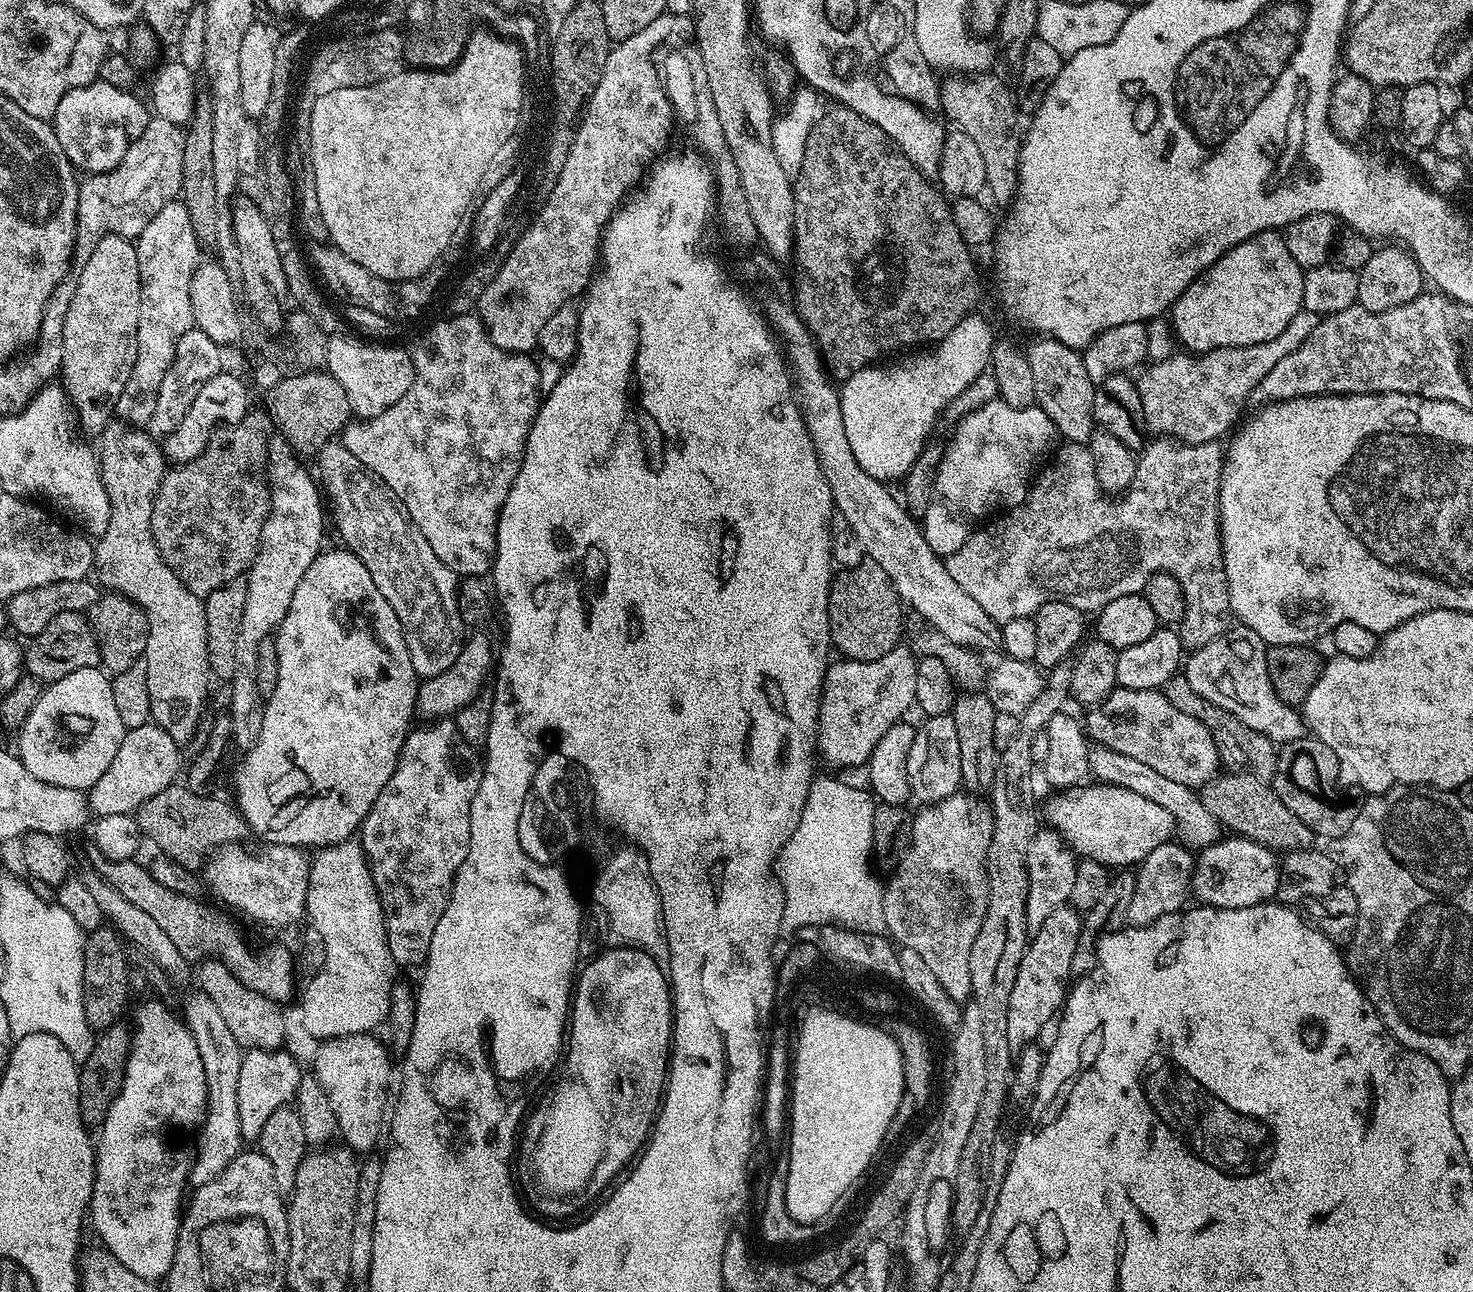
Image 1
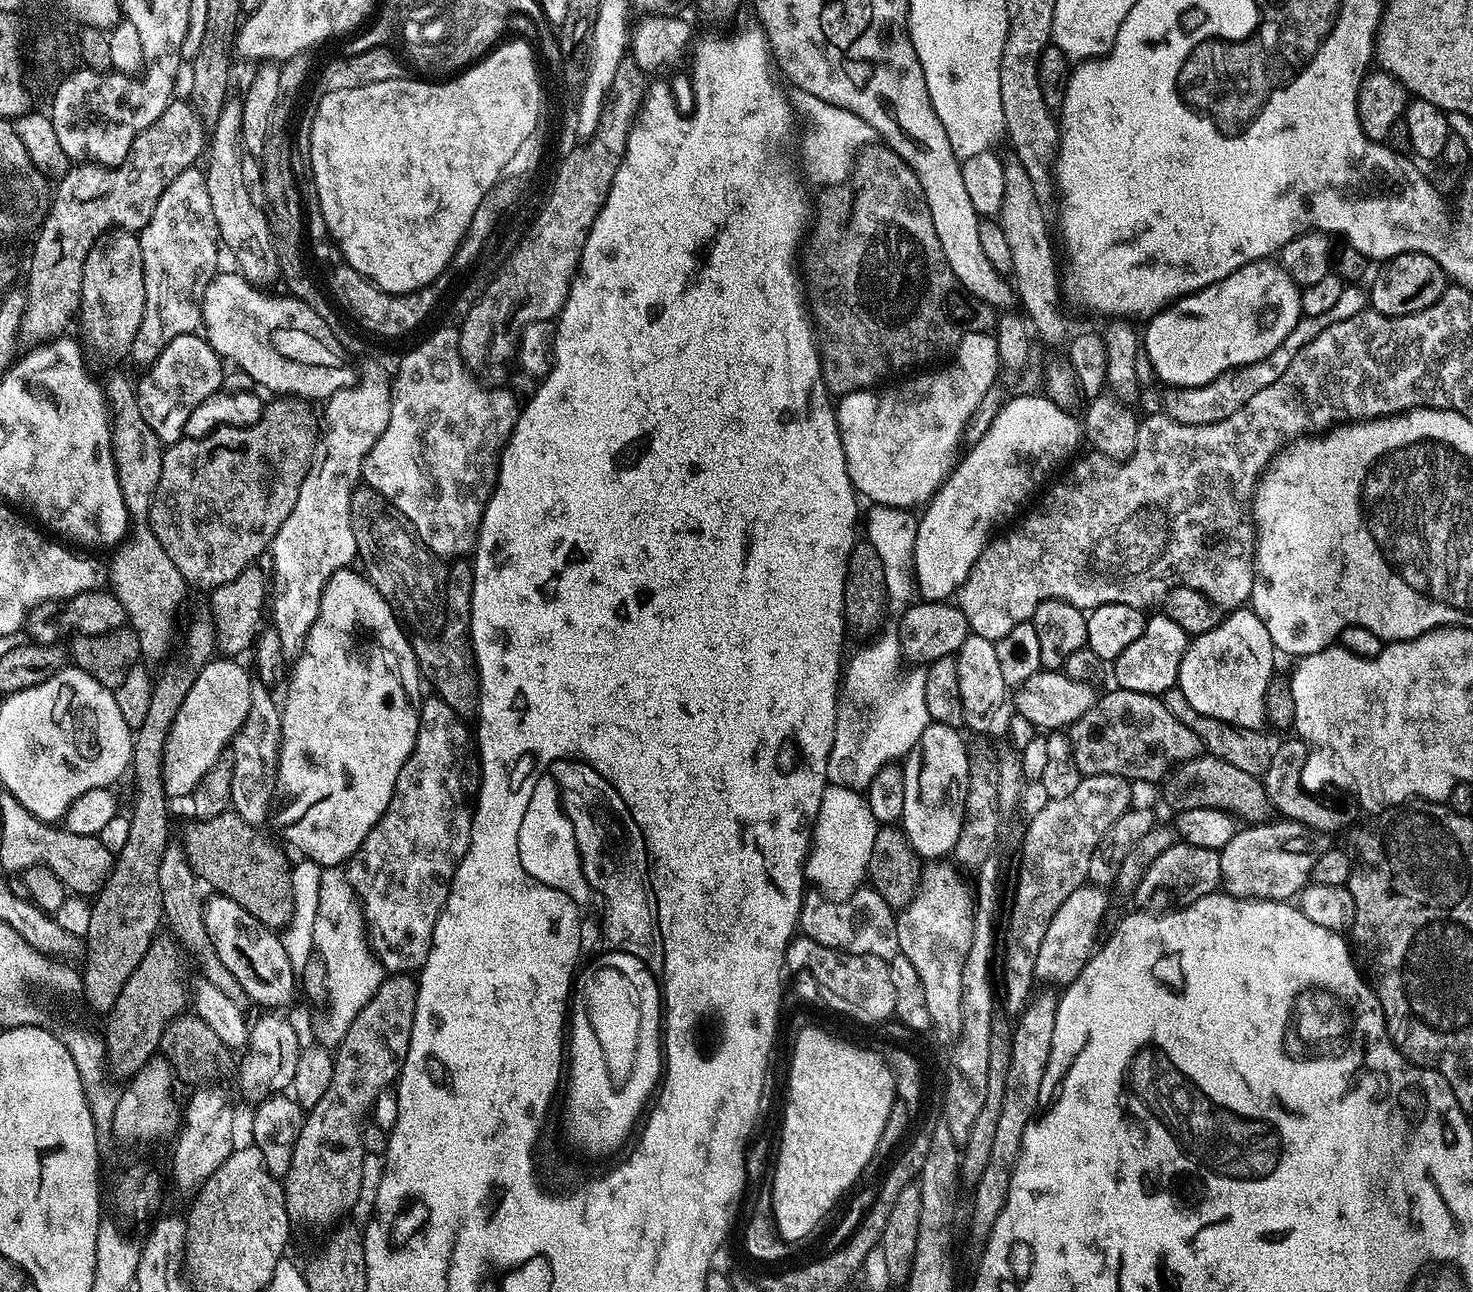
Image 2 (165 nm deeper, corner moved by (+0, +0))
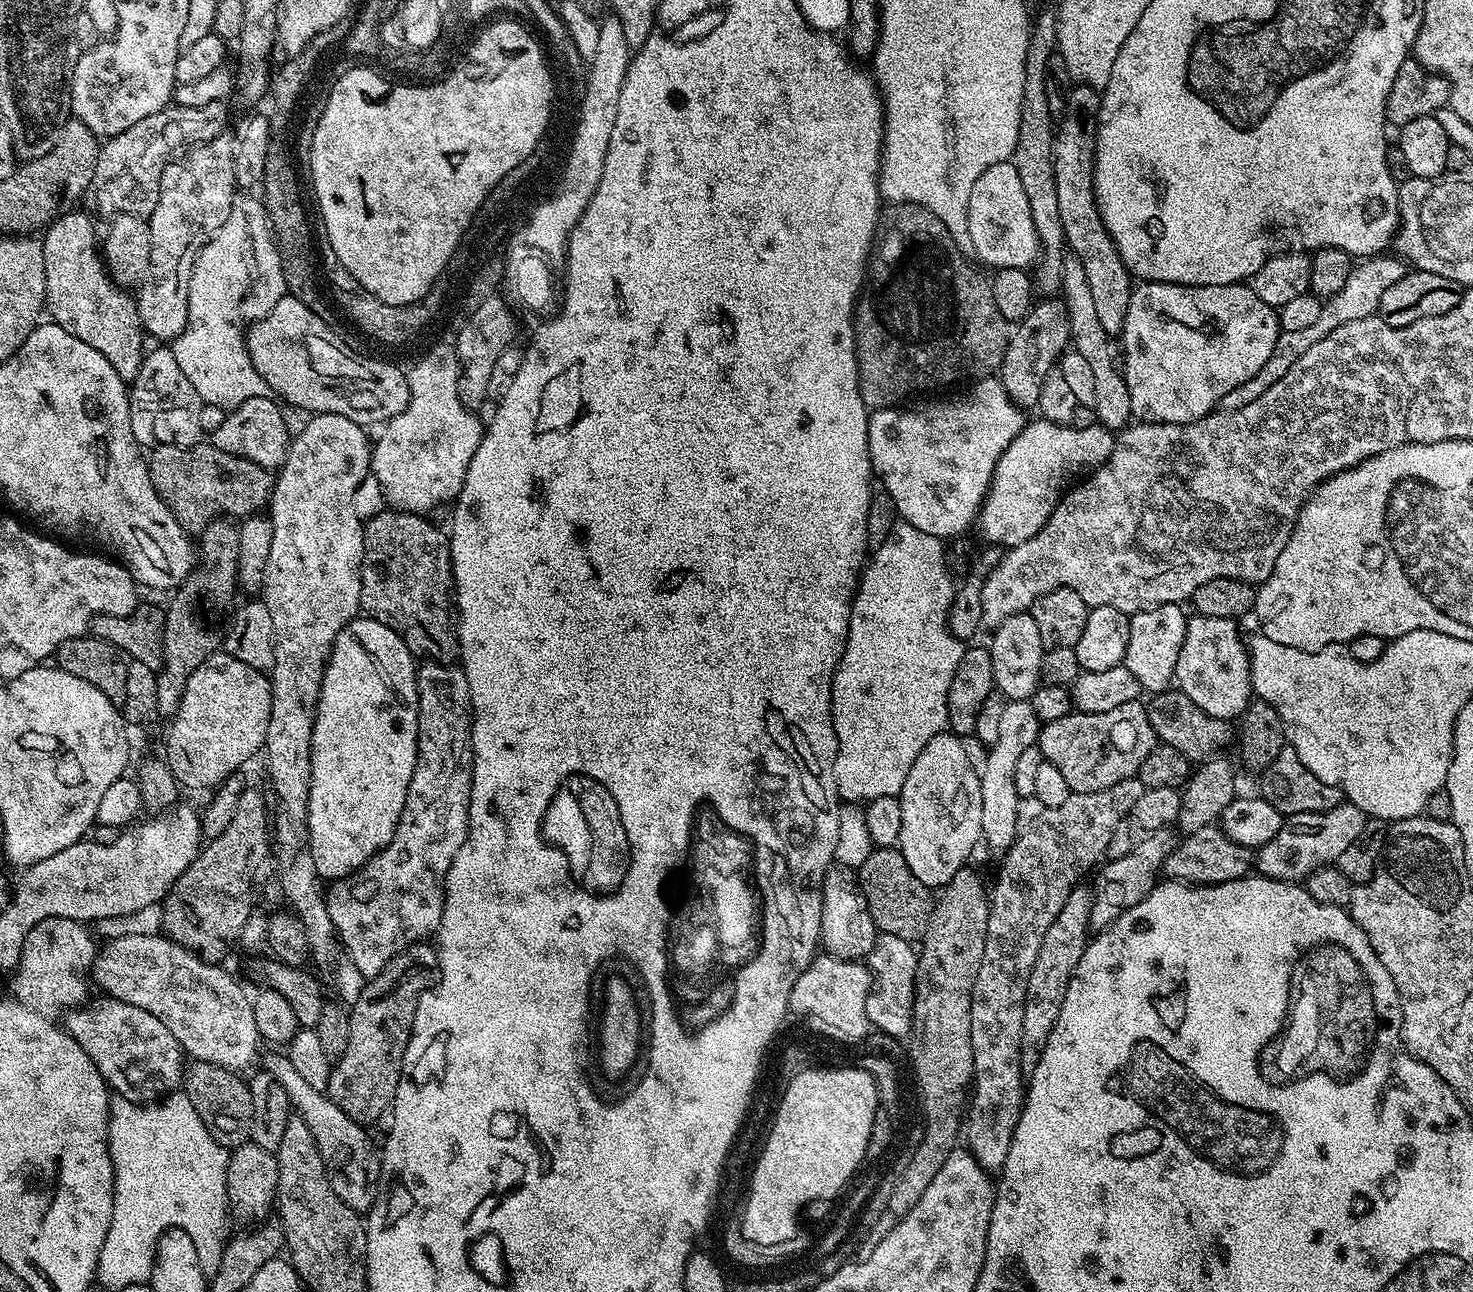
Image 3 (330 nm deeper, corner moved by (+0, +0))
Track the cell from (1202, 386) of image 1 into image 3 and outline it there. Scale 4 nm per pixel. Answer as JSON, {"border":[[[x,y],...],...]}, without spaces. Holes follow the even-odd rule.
{"border":[[[1377,254],[1361,259],[1353,267],[1346,286],[1323,301],[1324,309],[1322,314],[1318,314],[1318,322],[1313,322],[1311,326],[1303,328],[1303,330],[1281,332],[1278,342],[1274,346],[1274,354],[1270,354],[1270,358],[1266,358],[1266,366],[1262,366],[1262,370],[1258,370],[1258,374],[1254,374],[1254,378],[1242,382],[1242,386],[1234,386],[1234,390],[1230,390],[1230,394],[1226,394],[1226,398],[1220,400],[1219,407],[1233,412],[1242,406],[1250,406],[1250,402],[1254,402],[1254,398],[1258,398],[1258,394],[1262,394],[1267,388],[1274,386],[1274,382],[1278,382],[1278,378],[1282,378],[1282,374],[1286,374],[1286,370],[1290,370],[1290,366],[1294,366],[1294,362],[1298,362],[1298,358],[1302,358],[1302,354],[1306,354],[1306,350],[1310,350],[1310,346],[1314,346],[1314,342],[1322,342],[1322,338],[1326,338],[1326,334],[1330,334],[1330,330],[1338,330],[1338,326],[1346,326],[1346,322],[1358,322],[1358,318],[1370,318],[1377,315],[1380,311],[1382,294],[1386,294],[1386,290],[1390,290],[1390,286],[1394,286],[1394,282],[1398,282],[1398,278],[1402,278],[1410,271],[1409,265],[1403,259],[1397,258],[1395,255],[1392,255],[1393,257],[1388,255]]]}

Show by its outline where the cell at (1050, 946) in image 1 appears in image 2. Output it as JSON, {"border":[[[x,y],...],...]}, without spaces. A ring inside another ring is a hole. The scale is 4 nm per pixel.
{"border":[[[1085,882],[1050,918],[1050,926],[1046,926],[1046,934],[1042,937],[1042,946],[1038,949],[1036,976],[1054,986],[1067,986],[1082,974],[1086,962],[1092,957],[1097,947],[1096,935],[1100,932],[1100,923],[1108,912],[1108,896],[1103,887],[1093,886]]]}

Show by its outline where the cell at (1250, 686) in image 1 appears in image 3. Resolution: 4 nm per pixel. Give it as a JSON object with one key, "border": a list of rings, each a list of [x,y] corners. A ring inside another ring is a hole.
{"border":[[[1189,615],[1174,677],[1179,691],[1185,692],[1196,705],[1206,710],[1206,714],[1229,722],[1244,715],[1254,696],[1250,652],[1236,627],[1235,620]]]}

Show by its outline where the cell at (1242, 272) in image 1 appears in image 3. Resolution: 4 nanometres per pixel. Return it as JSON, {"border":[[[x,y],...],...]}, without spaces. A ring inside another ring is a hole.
{"border":[[[1151,282],[1141,283],[1133,287],[1130,306],[1126,310],[1126,326],[1122,333],[1124,340],[1124,356],[1122,352],[1122,371],[1124,381],[1130,390],[1130,402],[1132,411],[1141,421],[1154,424],[1195,424],[1197,420],[1212,415],[1217,411],[1218,405],[1234,386],[1242,386],[1242,382],[1254,378],[1262,366],[1266,366],[1266,358],[1274,354],[1274,346],[1280,337],[1280,313],[1277,309],[1270,307],[1254,290],[1244,282],[1239,284],[1223,284],[1222,286],[1196,286],[1194,284],[1153,284]]]}

